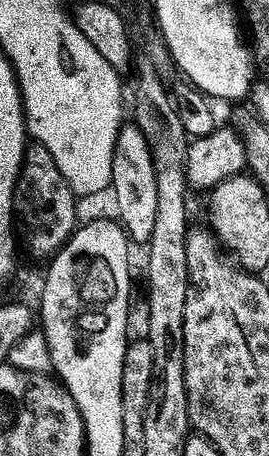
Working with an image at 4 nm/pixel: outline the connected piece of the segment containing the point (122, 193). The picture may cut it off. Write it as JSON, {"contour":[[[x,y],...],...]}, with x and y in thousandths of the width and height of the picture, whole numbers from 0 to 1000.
{"contour":[[[480,268],[454,274],[431,298],[424,346],[416,351],[420,439],[435,445],[431,480],[468,518],[498,537],[550,537],[561,504],[576,504],[576,443],[584,441],[584,410],[576,408],[572,357],[561,355],[558,325],[543,303],[506,272]]]}

